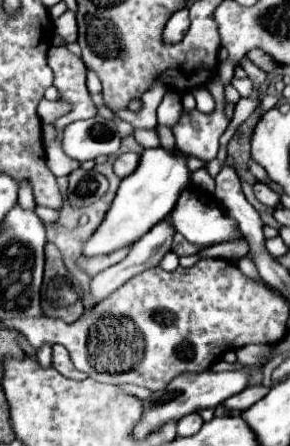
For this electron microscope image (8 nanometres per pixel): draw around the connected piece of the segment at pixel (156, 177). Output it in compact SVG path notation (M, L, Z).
M145 149L135 175L121 181L119 191L105 213L97 231L83 243L83 257L109 255L117 249L129 247L139 241L157 221L163 221L175 207L181 191L191 183L187 159L181 153L167 153L165 149Z

